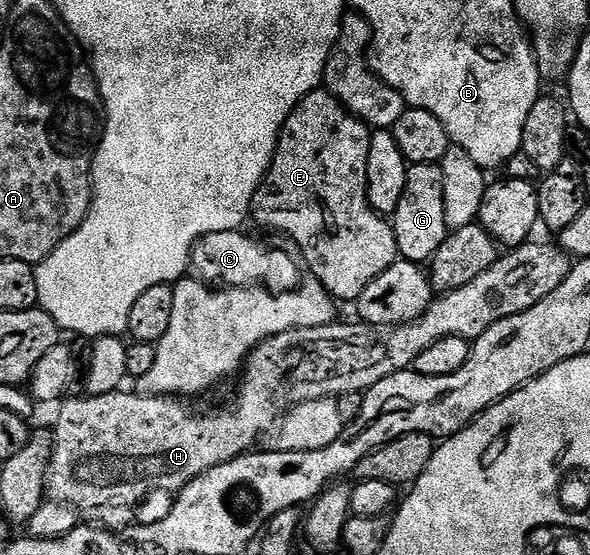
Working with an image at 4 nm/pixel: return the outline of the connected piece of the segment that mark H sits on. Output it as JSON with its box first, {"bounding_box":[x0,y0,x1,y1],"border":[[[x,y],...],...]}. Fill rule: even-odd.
{"bounding_box":[47,243,571,531],"border":[[[526,243],[508,250],[506,255],[498,256],[497,262],[491,267],[487,267],[487,271],[483,271],[483,275],[479,275],[471,283],[467,283],[467,287],[459,287],[459,291],[451,291],[450,293],[442,293],[429,305],[427,312],[419,319],[415,319],[406,325],[367,325],[364,323],[356,323],[357,325],[341,325],[342,323],[334,323],[332,325],[324,325],[323,327],[307,327],[306,329],[292,329],[291,331],[283,331],[279,335],[275,335],[271,339],[267,339],[261,345],[257,345],[249,354],[243,368],[240,370],[239,378],[241,377],[241,386],[237,389],[237,401],[233,401],[230,405],[225,405],[222,409],[213,409],[208,413],[205,409],[196,409],[193,403],[188,400],[162,395],[159,397],[151,397],[140,391],[132,391],[133,393],[125,393],[126,391],[118,391],[115,393],[108,393],[107,395],[95,395],[90,397],[88,395],[80,395],[74,401],[66,400],[60,406],[61,410],[57,413],[57,426],[52,426],[51,432],[53,434],[53,458],[49,464],[49,475],[47,478],[47,493],[52,500],[64,501],[65,504],[73,506],[78,514],[86,522],[92,523],[98,527],[104,527],[110,531],[120,531],[129,528],[134,524],[135,517],[133,512],[141,505],[141,500],[144,497],[149,497],[152,493],[170,493],[176,494],[183,487],[187,487],[187,483],[191,483],[199,475],[203,475],[207,471],[211,471],[215,467],[219,467],[223,463],[233,461],[237,457],[243,457],[246,453],[254,448],[253,445],[261,436],[272,434],[274,430],[280,426],[284,416],[289,410],[295,408],[296,405],[302,405],[308,401],[318,401],[324,397],[336,399],[347,395],[348,393],[364,393],[366,389],[375,387],[375,383],[379,383],[379,379],[387,379],[396,373],[406,372],[414,363],[415,359],[419,359],[419,355],[423,355],[423,351],[427,351],[427,347],[431,347],[431,343],[435,343],[439,339],[447,339],[448,337],[467,337],[475,339],[479,335],[483,335],[483,331],[487,331],[487,327],[491,327],[495,323],[499,323],[503,319],[507,319],[511,315],[519,315],[523,311],[527,311],[531,307],[535,307],[535,303],[539,303],[543,299],[547,299],[547,295],[551,295],[551,291],[555,291],[555,287],[559,287],[559,283],[563,283],[563,279],[567,279],[571,268],[571,258],[564,249],[553,245],[533,245],[534,243]]]}

